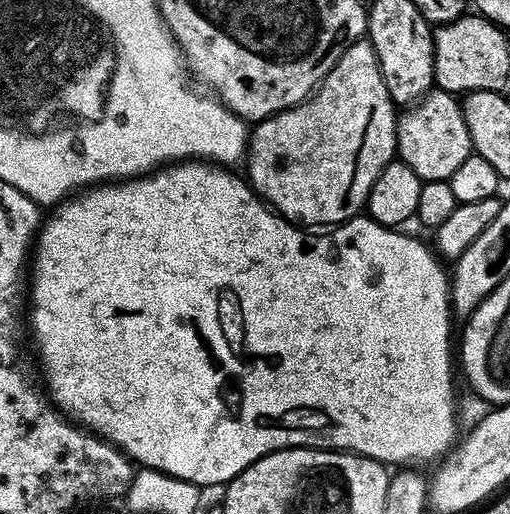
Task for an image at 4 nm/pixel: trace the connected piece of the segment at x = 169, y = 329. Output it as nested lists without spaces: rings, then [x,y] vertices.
[[[185,161],[185,162],[182,162],[182,163],[174,163],[174,164],[171,164],[171,165],[168,165],[168,166],[165,166],[165,167],[164,167],[164,168],[163,168],[163,169],[161,169],[161,170],[159,170],[159,171],[157,171],[157,172],[155,172],[155,173],[153,173],[153,174],[150,174],[150,175],[146,175],[146,176],[143,176],[143,177],[141,177],[141,178],[139,178],[139,179],[130,179],[130,180],[127,180],[127,181],[124,181],[124,182],[121,182],[121,183],[120,183],[120,184],[119,184],[119,185],[101,185],[101,186],[99,186],[99,187],[94,187],[94,188],[91,188],[91,189],[88,189],[88,190],[85,190],[85,191],[84,191],[84,192],[83,192],[83,194],[81,194],[81,195],[80,195],[80,196],[79,196],[79,197],[73,197],[73,198],[70,198],[70,199],[66,199],[66,200],[64,200],[64,202],[63,202],[63,203],[61,203],[61,204],[59,204],[59,206],[57,206],[57,207],[56,207],[56,208],[55,208],[55,210],[53,210],[53,211],[52,211],[52,212],[51,212],[51,214],[49,214],[49,215],[52,215],[52,214],[53,214],[53,215],[52,215],[52,216],[50,216],[50,217],[49,217],[49,219],[48,219],[48,216],[47,216],[47,219],[46,219],[46,222],[45,222],[45,223],[44,223],[44,224],[43,224],[43,226],[41,226],[41,228],[40,228],[40,234],[39,234],[39,236],[38,236],[38,238],[37,238],[37,240],[36,240],[36,242],[35,242],[35,244],[34,244],[34,258],[33,258],[33,259],[32,259],[32,260],[31,260],[31,263],[30,263],[30,311],[31,311],[31,307],[32,307],[32,335],[33,335],[33,337],[34,337],[34,338],[36,338],[36,347],[37,347],[37,349],[38,349],[38,350],[40,350],[40,367],[41,367],[41,369],[42,369],[42,370],[44,370],[44,379],[45,379],[45,380],[44,380],[44,379],[43,379],[43,382],[44,382],[44,383],[45,383],[45,384],[46,384],[46,391],[47,391],[47,394],[48,394],[48,395],[49,395],[49,396],[50,396],[50,398],[51,398],[51,400],[52,400],[52,402],[53,402],[53,403],[55,403],[55,404],[56,404],[56,409],[57,409],[57,411],[59,411],[59,412],[61,412],[61,413],[63,413],[63,414],[64,414],[64,415],[65,415],[65,416],[67,416],[67,418],[69,418],[69,419],[71,419],[71,420],[72,420],[72,422],[73,422],[73,423],[75,423],[75,424],[77,424],[77,425],[79,425],[79,426],[81,426],[81,427],[83,427],[83,428],[84,428],[84,430],[86,430],[86,431],[90,431],[90,432],[92,432],[92,434],[93,434],[93,435],[99,435],[99,436],[100,436],[100,438],[101,438],[101,439],[103,439],[103,440],[104,440],[104,442],[105,442],[105,443],[111,443],[111,444],[112,444],[112,446],[114,446],[114,447],[117,447],[117,449],[118,449],[118,450],[120,450],[120,451],[123,451],[123,452],[124,452],[124,454],[125,454],[125,455],[127,455],[127,456],[128,456],[128,458],[129,458],[129,459],[131,459],[131,460],[132,460],[132,462],[133,462],[133,464],[136,464],[136,465],[139,465],[139,466],[140,466],[140,467],[141,467],[141,468],[144,468],[144,469],[147,469],[147,470],[150,470],[150,471],[160,471],[160,472],[161,472],[161,473],[163,473],[163,475],[169,475],[169,476],[170,476],[170,477],[174,477],[174,478],[175,478],[175,479],[181,479],[181,480],[182,480],[182,481],[186,481],[186,482],[187,482],[187,483],[193,483],[193,485],[195,485],[195,487],[199,487],[199,488],[201,488],[201,489],[207,489],[207,487],[220,487],[220,486],[221,486],[221,487],[220,487],[220,488],[223,488],[223,487],[224,487],[224,486],[225,486],[225,485],[227,485],[227,484],[230,484],[230,483],[232,483],[232,482],[233,482],[233,481],[235,481],[235,479],[237,479],[237,478],[238,478],[238,477],[239,477],[239,475],[241,475],[241,473],[242,473],[242,472],[244,472],[244,471],[245,471],[245,470],[246,470],[246,469],[250,469],[250,468],[251,468],[251,467],[252,467],[252,466],[254,466],[254,464],[256,464],[256,463],[257,463],[257,462],[258,462],[258,461],[262,461],[262,460],[263,460],[263,459],[264,459],[264,458],[266,458],[266,457],[267,457],[267,455],[273,455],[273,454],[274,454],[274,452],[275,452],[275,451],[291,451],[291,450],[292,450],[292,448],[294,448],[294,447],[311,447],[311,448],[313,448],[313,449],[315,449],[315,450],[317,450],[317,451],[342,451],[342,452],[345,452],[345,453],[347,453],[347,454],[349,454],[349,455],[361,455],[361,456],[362,456],[362,457],[366,457],[366,458],[367,458],[367,459],[373,459],[373,460],[374,460],[374,461],[378,461],[378,462],[379,462],[379,463],[382,463],[382,464],[385,464],[385,465],[387,465],[387,466],[388,466],[388,467],[389,467],[389,468],[392,468],[392,469],[412,469],[412,468],[415,468],[415,467],[416,467],[416,466],[417,466],[417,465],[420,465],[420,464],[416,464],[416,463],[432,463],[432,462],[434,462],[434,463],[433,463],[433,464],[435,464],[435,463],[436,463],[436,462],[437,462],[437,461],[440,461],[440,460],[443,460],[443,459],[444,459],[444,458],[445,458],[445,456],[447,456],[447,455],[448,455],[448,454],[449,454],[449,452],[451,452],[451,451],[452,451],[452,450],[453,450],[453,448],[455,448],[455,447],[456,447],[456,446],[457,446],[457,443],[458,443],[458,435],[457,435],[457,439],[456,439],[456,375],[455,375],[455,373],[454,373],[454,372],[452,372],[452,323],[453,323],[453,324],[454,324],[454,316],[453,316],[453,314],[452,314],[452,285],[451,285],[451,282],[450,282],[450,275],[449,275],[449,272],[447,272],[447,273],[446,273],[446,272],[444,272],[444,267],[445,267],[445,264],[444,264],[444,263],[443,263],[443,262],[441,262],[441,260],[440,260],[440,259],[439,259],[439,258],[438,258],[438,255],[437,255],[437,252],[436,252],[436,251],[435,251],[435,250],[433,250],[433,248],[432,248],[432,247],[431,247],[431,246],[429,246],[429,244],[428,244],[428,247],[429,247],[429,248],[428,248],[428,247],[427,247],[427,245],[426,245],[426,244],[424,244],[424,243],[423,243],[423,241],[422,241],[422,240],[420,240],[420,239],[411,239],[411,237],[410,237],[410,236],[408,236],[408,235],[403,235],[403,233],[404,233],[404,231],[403,231],[403,230],[400,230],[400,229],[393,229],[393,228],[391,228],[391,227],[383,227],[383,225],[381,225],[381,224],[378,224],[378,223],[376,223],[376,222],[375,222],[375,220],[373,220],[373,219],[372,219],[372,218],[371,218],[371,217],[357,217],[357,218],[354,218],[354,219],[352,219],[352,220],[350,220],[350,221],[349,221],[349,222],[348,222],[348,223],[345,223],[345,224],[344,224],[344,226],[343,226],[343,227],[337,227],[337,228],[335,228],[335,230],[333,230],[333,231],[332,231],[332,232],[331,232],[331,233],[309,233],[309,232],[308,232],[308,231],[307,231],[307,230],[304,230],[304,229],[301,229],[301,228],[300,228],[300,227],[299,227],[299,226],[297,226],[297,224],[296,224],[296,223],[295,223],[295,222],[292,222],[292,221],[289,221],[289,223],[287,223],[287,221],[286,221],[286,220],[284,220],[284,219],[287,219],[287,218],[284,218],[284,217],[281,217],[281,216],[280,216],[280,215],[279,215],[279,214],[277,214],[277,212],[276,212],[276,211],[275,211],[275,210],[273,210],[273,208],[272,208],[272,207],[271,207],[271,206],[269,206],[269,204],[268,204],[268,203],[267,203],[267,202],[265,202],[265,200],[263,200],[263,199],[261,199],[261,198],[260,198],[260,196],[259,196],[259,195],[257,195],[257,194],[256,194],[256,192],[255,192],[255,191],[253,191],[253,190],[252,190],[252,188],[251,188],[251,186],[250,186],[250,183],[249,183],[249,180],[248,180],[248,179],[247,179],[247,178],[244,178],[244,177],[241,177],[241,179],[239,179],[239,177],[238,177],[238,176],[236,176],[236,175],[235,175],[235,174],[236,174],[236,173],[237,173],[237,172],[236,172],[236,171],[235,171],[235,170],[232,170],[232,169],[229,169],[229,168],[227,168],[227,167],[222,167],[222,166],[219,166],[219,165],[217,165],[217,164],[215,164],[215,163],[210,163],[210,162],[207,162],[207,161]]]

